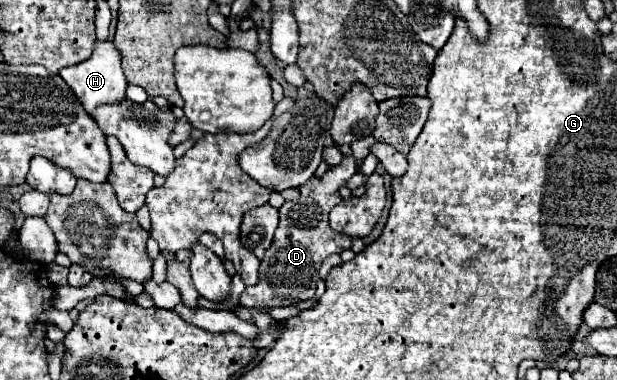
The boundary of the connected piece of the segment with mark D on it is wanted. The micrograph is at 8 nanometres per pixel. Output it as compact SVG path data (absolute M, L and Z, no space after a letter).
M344 157L340 165L328 169L320 179L312 177L306 185L300 187L300 197L294 201L286 201L280 207L280 225L276 229L272 245L266 249L264 259L260 261L260 279L254 287L246 287L240 295L240 305L248 309L274 309L296 305L298 301L306 301L314 297L318 269L322 261L332 253L342 253L344 249L352 247L352 239L344 237L330 229L328 215L332 207L336 207L342 197L338 189L346 185L346 181L356 173L356 159Z

